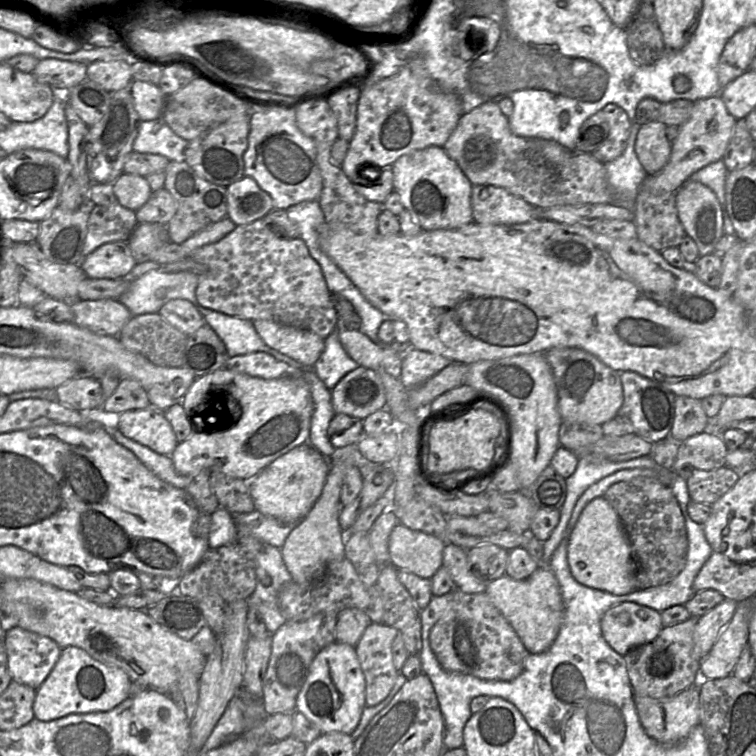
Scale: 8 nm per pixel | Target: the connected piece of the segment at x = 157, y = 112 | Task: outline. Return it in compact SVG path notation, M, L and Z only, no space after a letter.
M133 80L130 91L134 107L142 121L150 121L162 117L166 103L166 94L159 85L140 80Z

